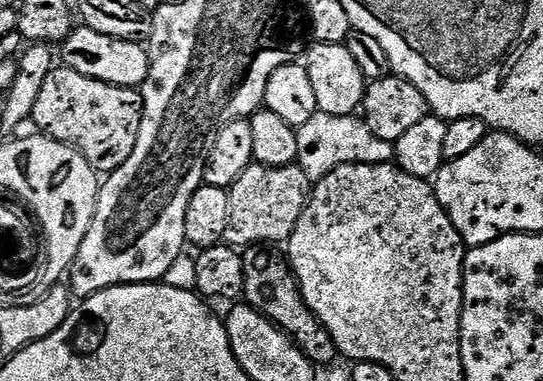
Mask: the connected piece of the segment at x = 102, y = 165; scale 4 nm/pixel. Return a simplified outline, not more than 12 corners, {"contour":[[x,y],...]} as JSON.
{"contour":[[61,65],[31,119],[96,172],[131,157],[140,90]]}

